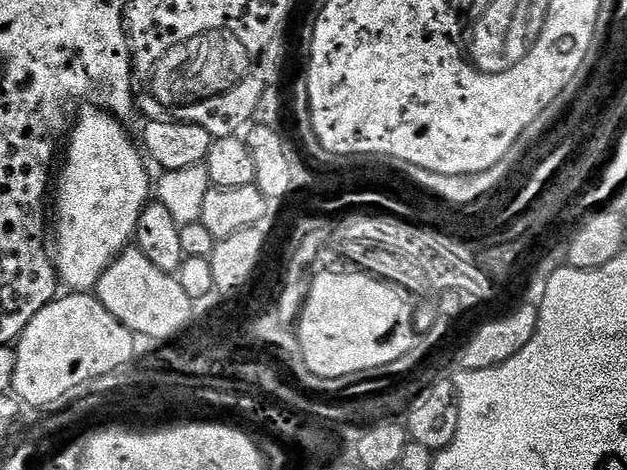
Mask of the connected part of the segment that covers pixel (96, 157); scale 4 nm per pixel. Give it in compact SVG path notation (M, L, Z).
M96 107L86 109L68 134L69 154L61 174L59 169L55 177L55 264L60 284L69 291L96 290L103 271L130 248L139 219L151 200L150 166L138 142L136 145L129 138L126 126L113 114Z

